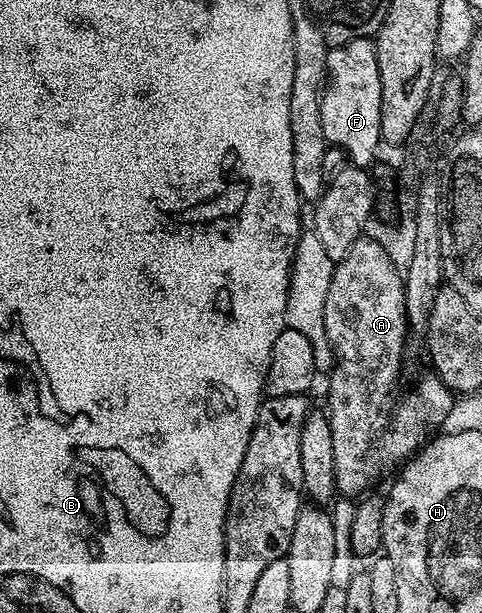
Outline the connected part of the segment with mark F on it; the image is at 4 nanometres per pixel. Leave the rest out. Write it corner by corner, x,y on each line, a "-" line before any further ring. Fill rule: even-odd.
358,34
343,44
334,44
326,53
326,83
320,98
320,122
324,122
324,134
327,145
343,148
351,165
355,168
369,169
375,163
374,155
378,152
378,144
383,143
380,130
380,106
382,91
380,90
380,70
376,66
376,50
373,39

